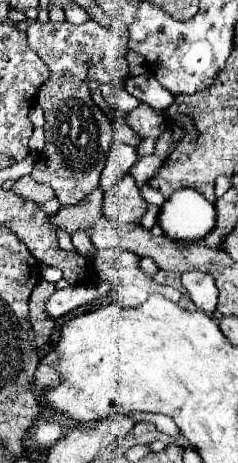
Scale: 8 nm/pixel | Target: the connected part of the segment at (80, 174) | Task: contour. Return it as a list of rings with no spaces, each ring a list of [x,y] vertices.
[[[32,20],[26,34],[30,40],[28,46],[50,70],[48,80],[38,92],[38,104],[42,106],[46,118],[46,146],[30,176],[40,184],[52,186],[62,206],[72,206],[94,190],[112,146],[112,126],[104,112],[92,102],[86,82],[88,68],[98,64],[104,56],[108,32],[94,20],[80,26],[68,22],[42,24]]]

